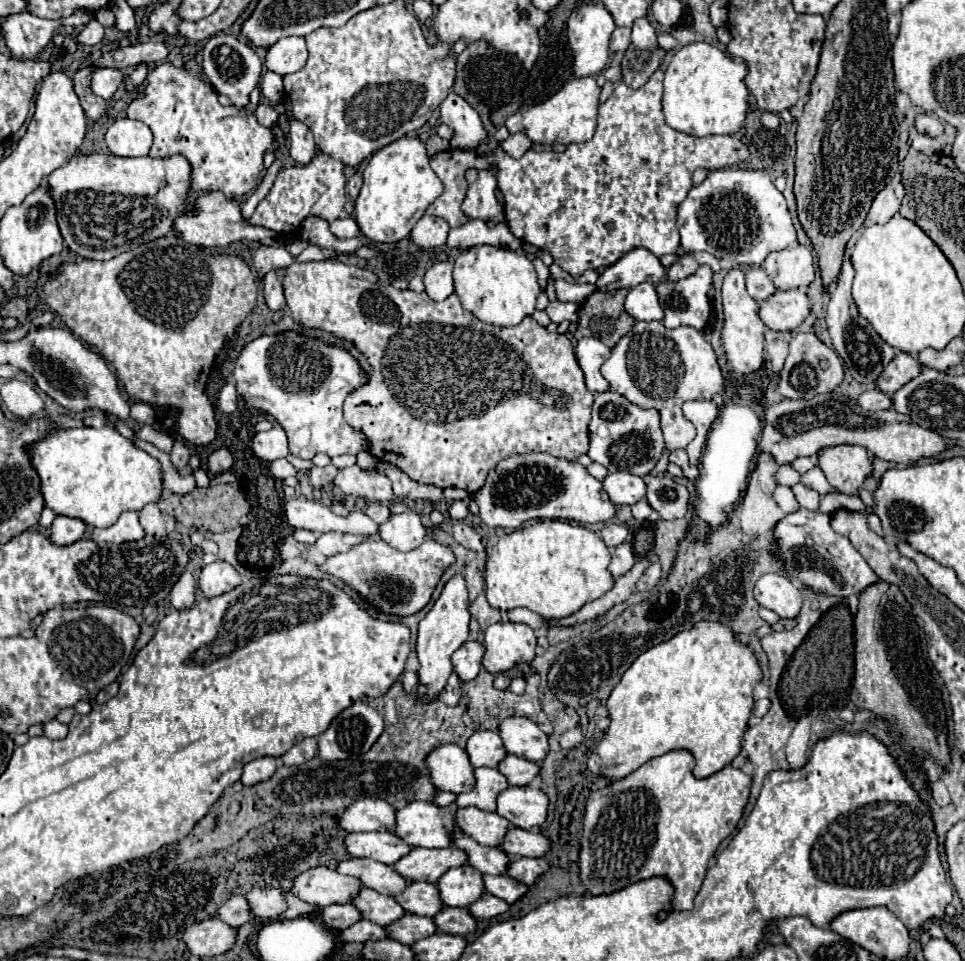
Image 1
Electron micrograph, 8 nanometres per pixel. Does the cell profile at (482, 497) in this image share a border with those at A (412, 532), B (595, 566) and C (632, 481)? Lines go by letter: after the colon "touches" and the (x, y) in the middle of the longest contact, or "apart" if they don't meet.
A: apart
B: touches (575, 522)
C: touches (607, 495)

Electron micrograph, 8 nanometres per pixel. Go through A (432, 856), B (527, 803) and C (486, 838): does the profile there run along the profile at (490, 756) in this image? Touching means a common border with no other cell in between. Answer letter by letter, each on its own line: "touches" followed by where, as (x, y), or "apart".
A: apart
B: apart
C: apart

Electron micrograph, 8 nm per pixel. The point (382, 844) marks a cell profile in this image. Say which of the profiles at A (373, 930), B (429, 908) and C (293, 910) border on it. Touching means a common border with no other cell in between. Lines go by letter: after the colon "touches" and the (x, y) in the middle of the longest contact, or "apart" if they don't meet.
A: apart
B: apart
C: apart

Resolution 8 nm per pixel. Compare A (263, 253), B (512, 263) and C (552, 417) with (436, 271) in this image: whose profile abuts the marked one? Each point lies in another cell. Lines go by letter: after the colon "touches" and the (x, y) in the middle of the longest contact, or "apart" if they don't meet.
A: apart
B: touches (453, 278)
C: touches (437, 300)

